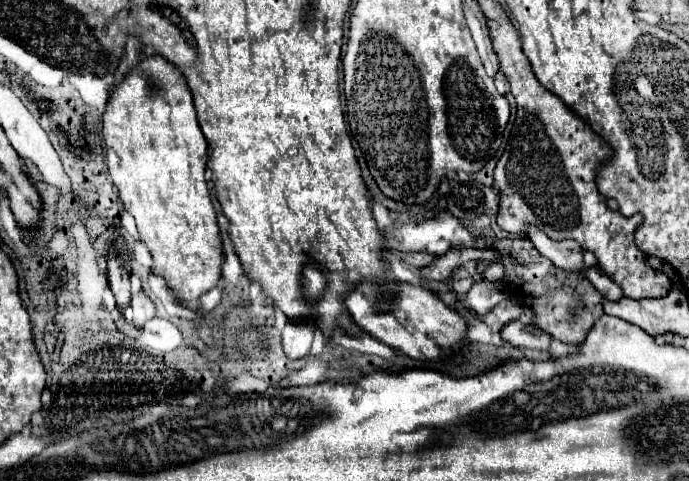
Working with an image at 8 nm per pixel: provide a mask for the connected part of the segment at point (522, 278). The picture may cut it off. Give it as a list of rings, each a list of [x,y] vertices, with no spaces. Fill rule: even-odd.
[[[527,238],[497,240],[493,248],[501,252],[499,262],[503,262],[507,268],[505,284],[511,288],[515,296],[523,300],[525,306],[533,308],[535,312],[533,322],[561,342],[567,344],[583,342],[589,328],[603,314],[601,294],[593,288],[593,284],[579,272],[563,272],[561,268],[555,268],[555,264],[541,256]]]

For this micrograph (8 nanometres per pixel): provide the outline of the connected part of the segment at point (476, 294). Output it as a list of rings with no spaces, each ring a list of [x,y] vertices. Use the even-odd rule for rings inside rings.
[[[481,280],[471,286],[471,290],[465,296],[465,308],[471,312],[471,316],[485,316],[495,304],[503,300],[503,292],[499,290],[499,284]]]

